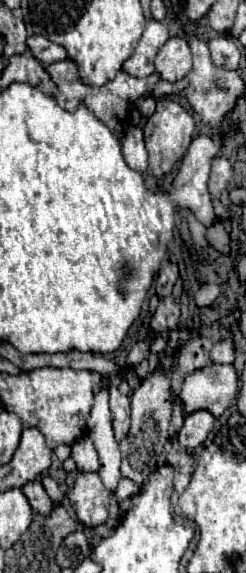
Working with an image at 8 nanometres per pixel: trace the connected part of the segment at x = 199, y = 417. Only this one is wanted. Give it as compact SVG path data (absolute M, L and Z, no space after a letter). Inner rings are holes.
M199 409L195 413L185 415L185 423L179 431L179 443L187 451L197 449L201 443L205 443L205 439L211 433L213 425L215 425L215 417L205 409Z

